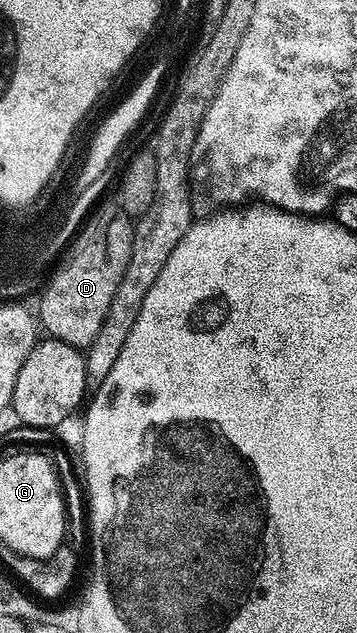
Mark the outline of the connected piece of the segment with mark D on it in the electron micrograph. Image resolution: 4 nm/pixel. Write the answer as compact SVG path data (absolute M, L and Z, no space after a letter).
M117 202L101 204L88 213L43 288L39 324L52 339L82 350L95 342L95 334L99 334L103 318L107 318L111 298L115 298L115 290L119 290L119 282L127 274L134 227L134 217Z

